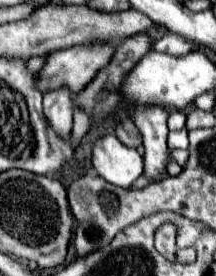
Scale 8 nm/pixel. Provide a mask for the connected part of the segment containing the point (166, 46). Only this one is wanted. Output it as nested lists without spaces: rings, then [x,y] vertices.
[[[167,32],[161,39],[157,39],[153,43],[153,51],[159,51],[159,53],[167,53],[171,57],[181,57],[181,55],[187,55],[195,49],[198,49],[198,45],[194,46],[194,42],[184,38],[173,32]]]

